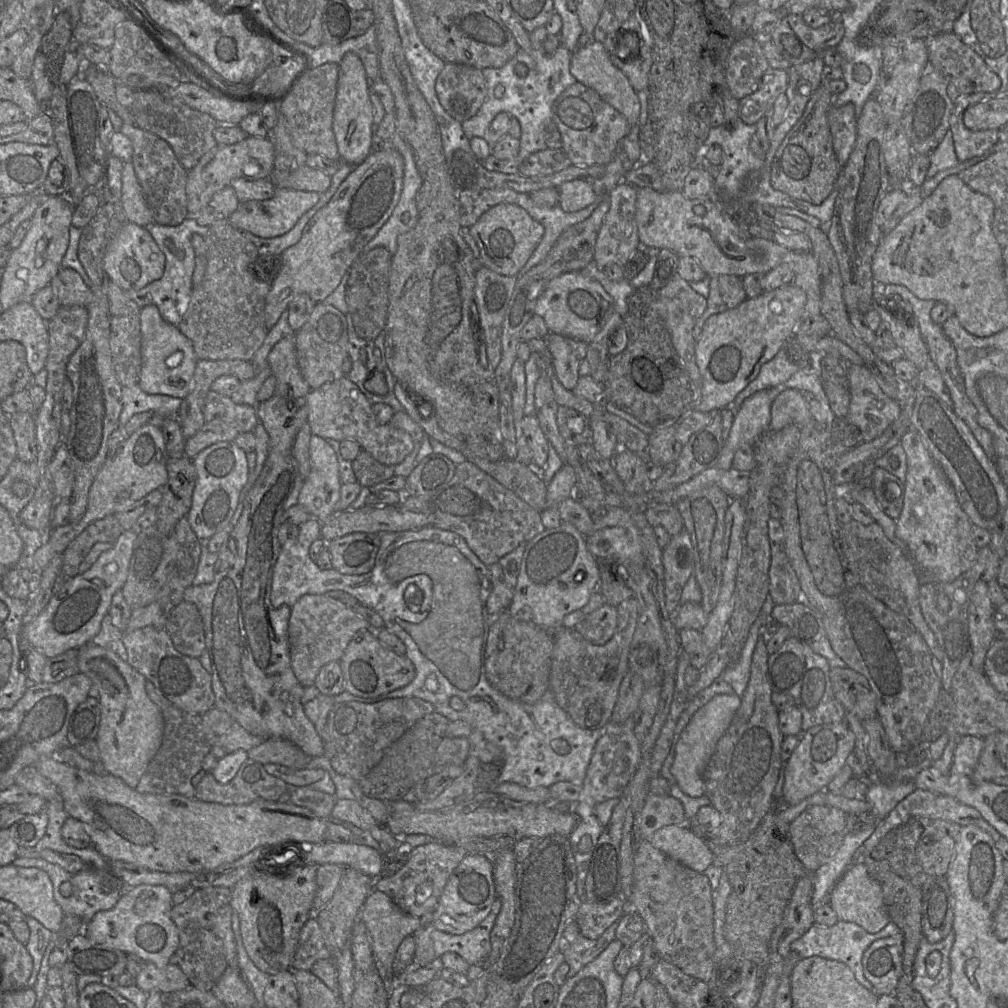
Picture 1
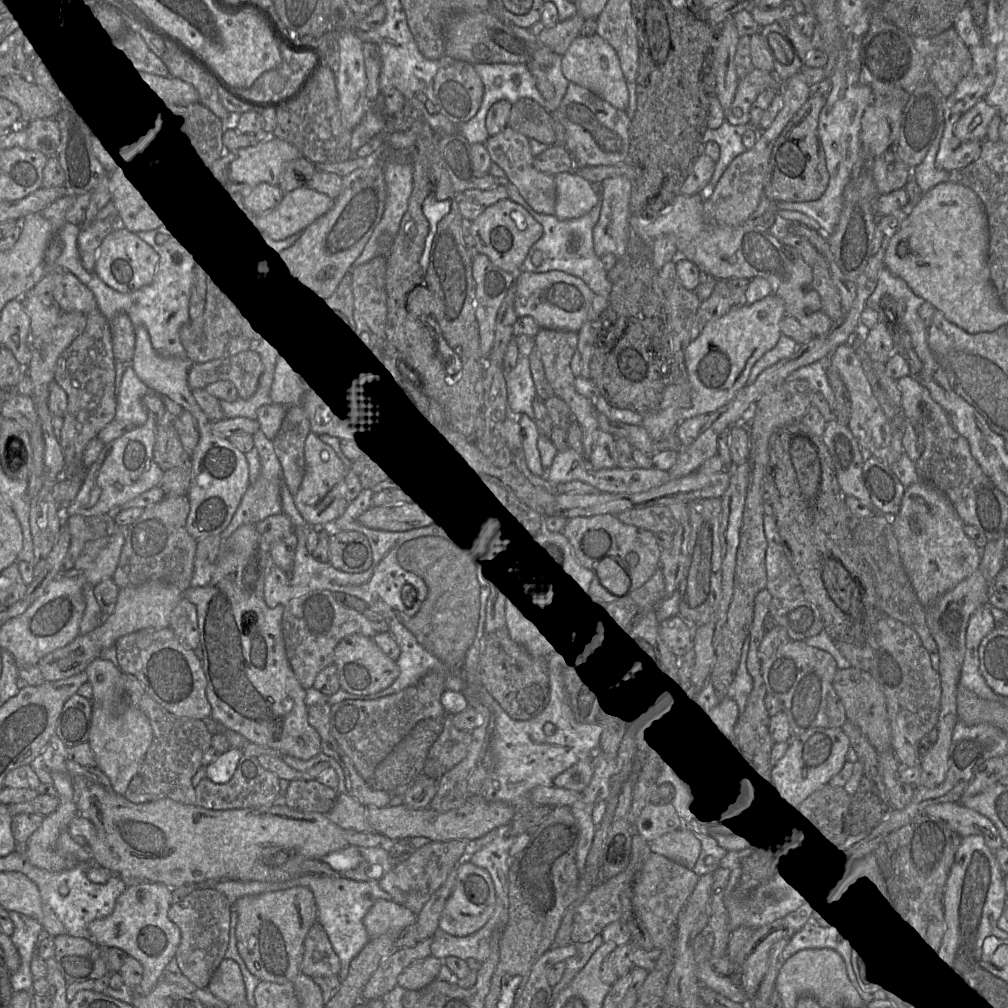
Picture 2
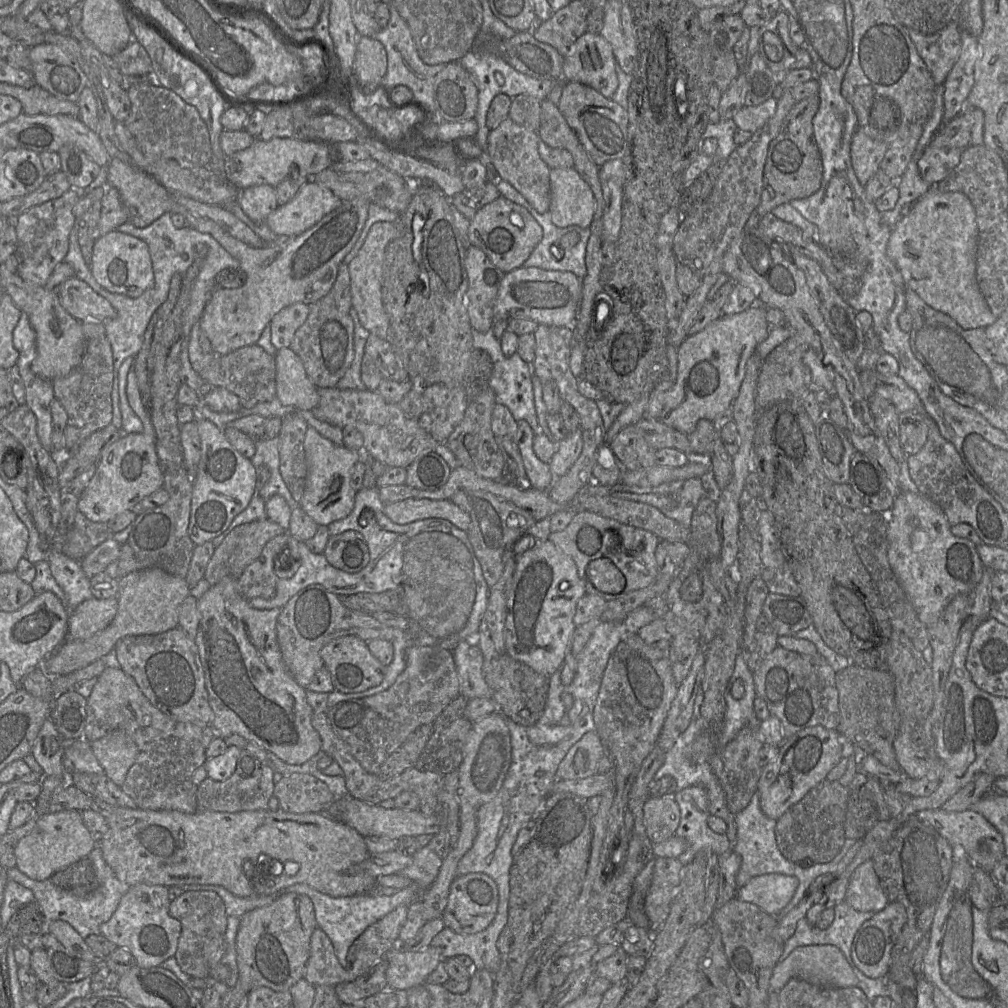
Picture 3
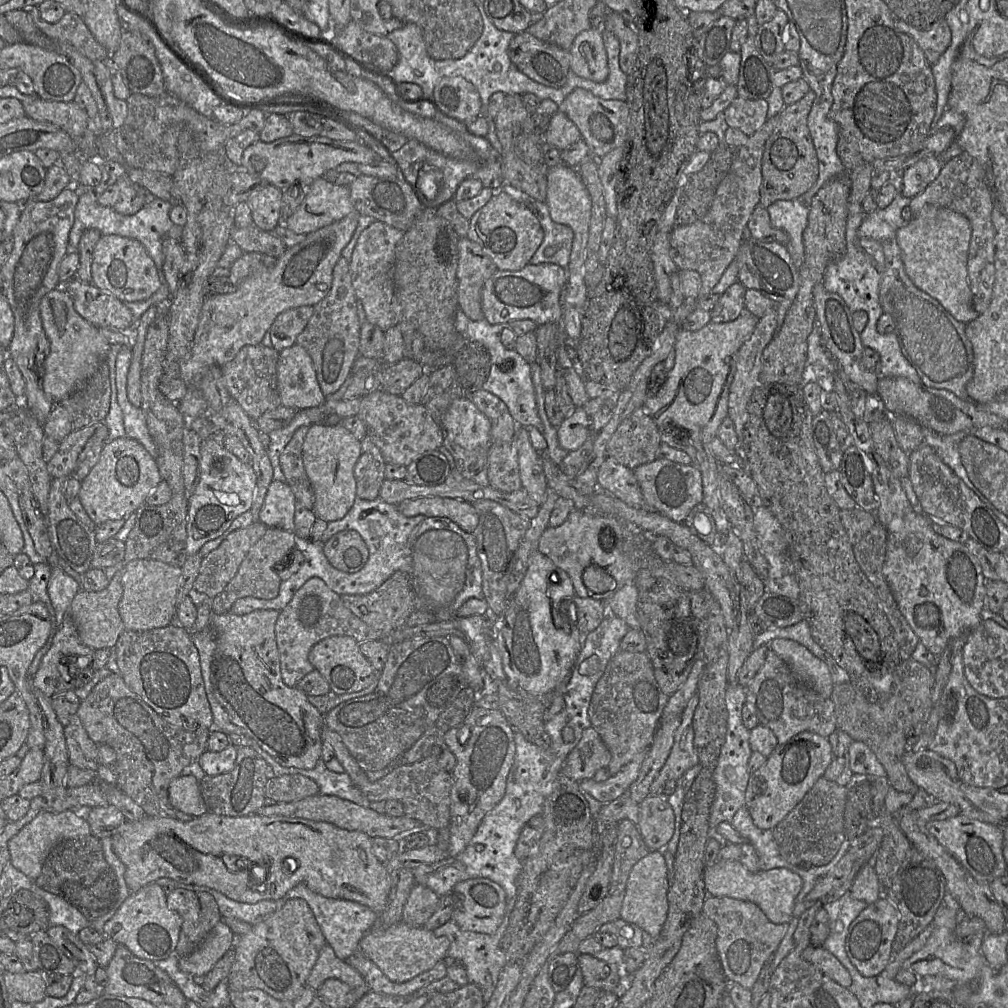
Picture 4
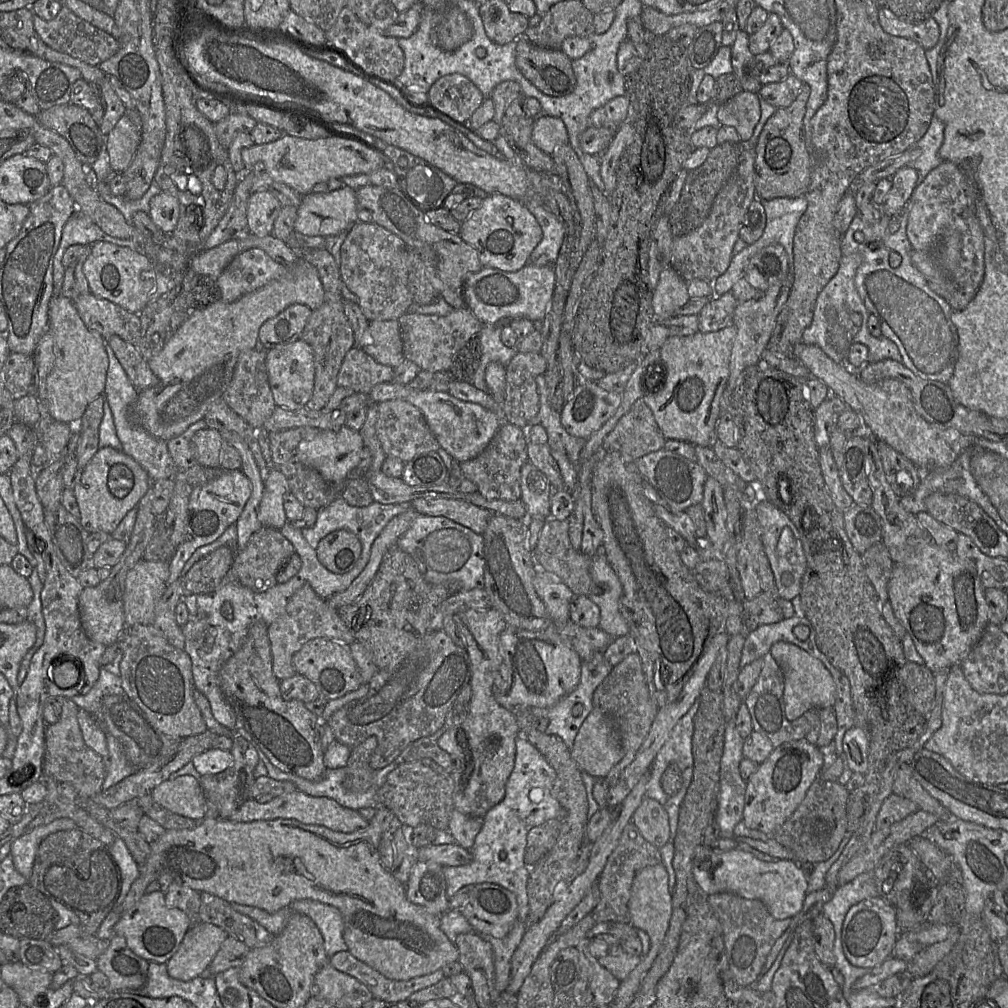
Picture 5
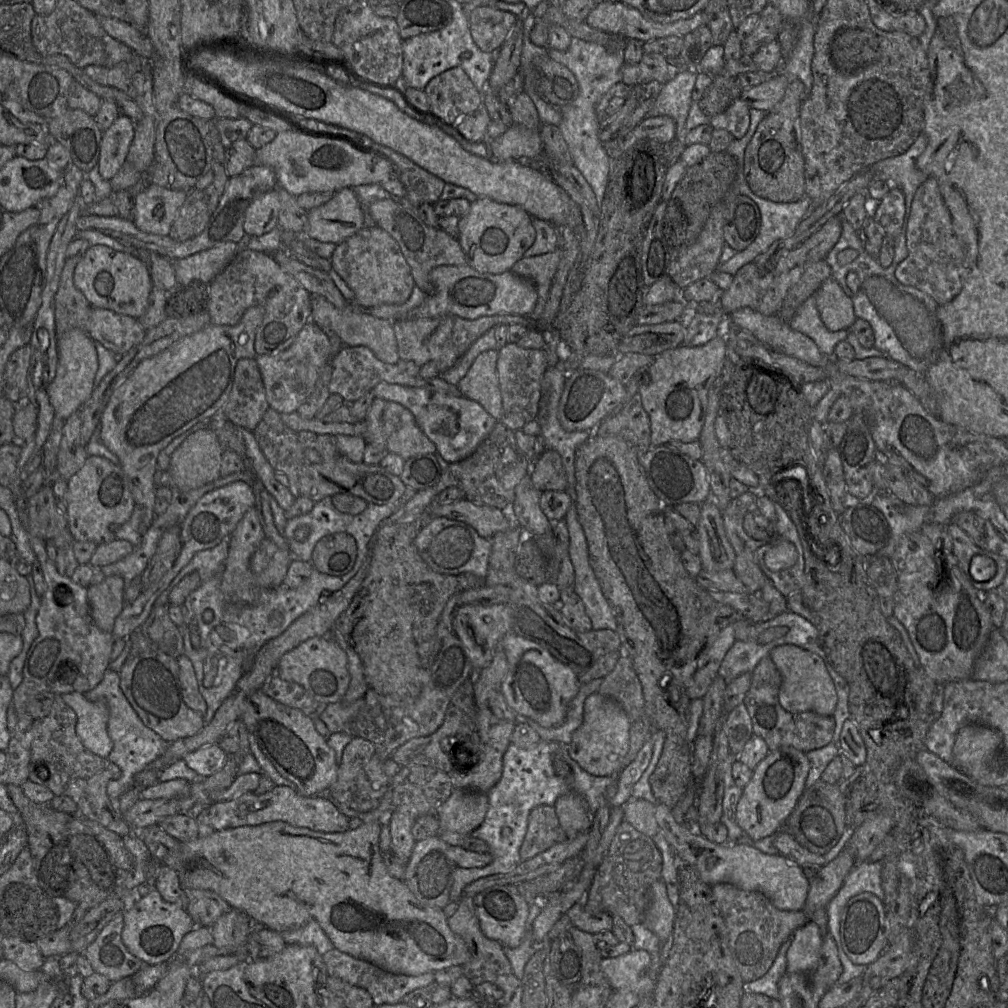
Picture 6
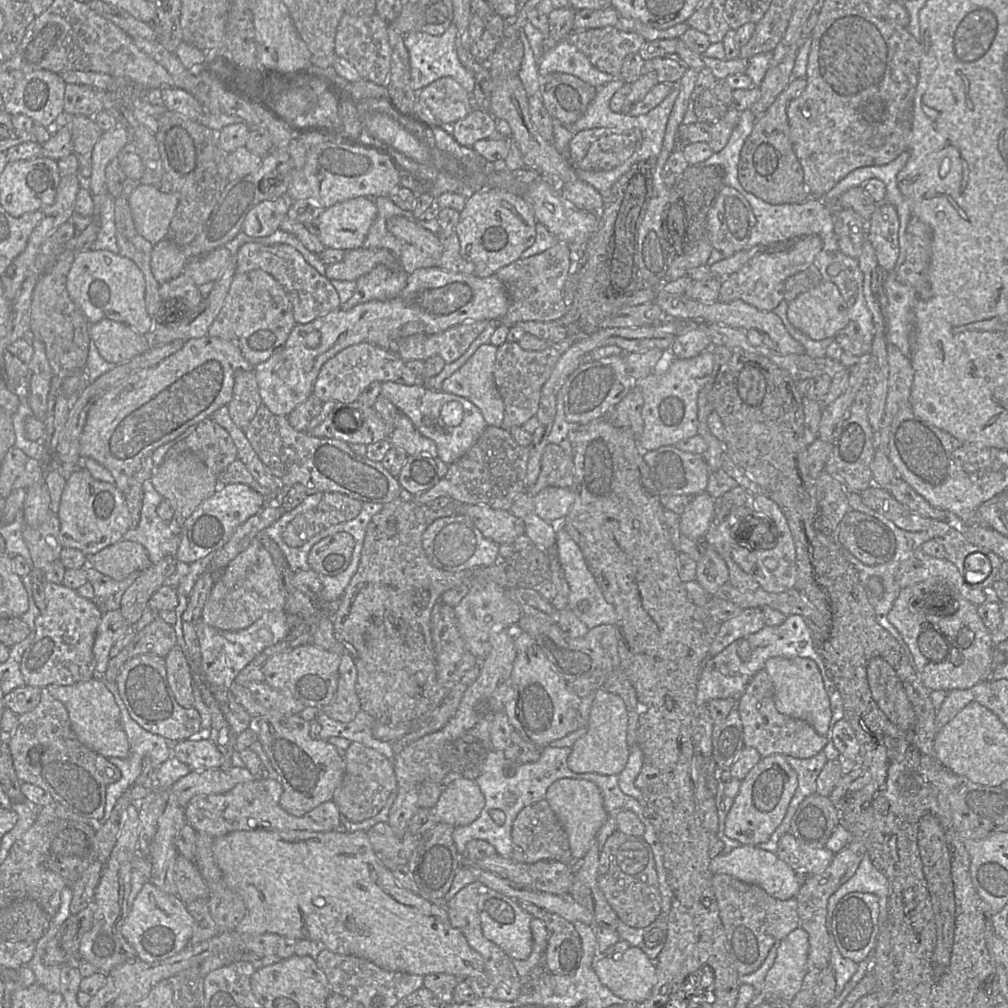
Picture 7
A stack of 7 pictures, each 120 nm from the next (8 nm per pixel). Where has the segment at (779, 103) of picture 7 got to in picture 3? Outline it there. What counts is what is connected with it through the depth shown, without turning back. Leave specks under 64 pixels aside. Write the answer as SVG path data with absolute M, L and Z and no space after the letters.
M818 94L796 102L786 115L778 133L770 142L763 172L760 204L757 207L760 217L770 213L781 204L807 198L821 187L823 163L812 124L819 103Z

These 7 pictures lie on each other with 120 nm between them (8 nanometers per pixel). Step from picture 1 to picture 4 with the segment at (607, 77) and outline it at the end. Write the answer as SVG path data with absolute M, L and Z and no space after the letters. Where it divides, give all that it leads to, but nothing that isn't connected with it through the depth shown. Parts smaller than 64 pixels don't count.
M590 28L580 32L569 49L570 70L595 82L607 79L609 68L601 29Z

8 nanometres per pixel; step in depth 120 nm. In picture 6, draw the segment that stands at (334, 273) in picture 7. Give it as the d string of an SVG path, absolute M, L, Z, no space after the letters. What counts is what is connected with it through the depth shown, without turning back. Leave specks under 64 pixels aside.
M378 226L363 227L337 245L331 259L332 270L341 276L355 293L354 304L369 309L381 304L402 304L408 300L415 281L398 243Z

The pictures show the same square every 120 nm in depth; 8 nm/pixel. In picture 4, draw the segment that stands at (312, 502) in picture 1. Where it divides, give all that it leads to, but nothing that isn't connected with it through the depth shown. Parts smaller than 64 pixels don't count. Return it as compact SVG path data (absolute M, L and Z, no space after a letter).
M312 424L303 443L303 464L314 493L312 511L318 519L342 519L353 506L356 495L354 467L362 454L361 442L342 425Z

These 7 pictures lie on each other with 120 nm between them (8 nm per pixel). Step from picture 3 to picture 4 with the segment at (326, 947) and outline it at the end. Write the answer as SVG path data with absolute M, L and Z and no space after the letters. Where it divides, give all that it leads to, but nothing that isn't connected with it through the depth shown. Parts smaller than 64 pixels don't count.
M326 943L307 978L307 986L318 990L323 982L330 978L338 979L352 988L367 985L360 973L346 961L339 959L333 948Z

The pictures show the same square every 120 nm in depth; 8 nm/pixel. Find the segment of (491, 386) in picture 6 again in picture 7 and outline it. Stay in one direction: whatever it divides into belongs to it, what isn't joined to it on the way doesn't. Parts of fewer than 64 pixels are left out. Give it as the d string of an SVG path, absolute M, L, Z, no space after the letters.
M483 344L473 353L465 364L442 383L441 390L468 399L481 411L488 426L502 426L504 419L504 402L495 385L493 369L497 347Z

